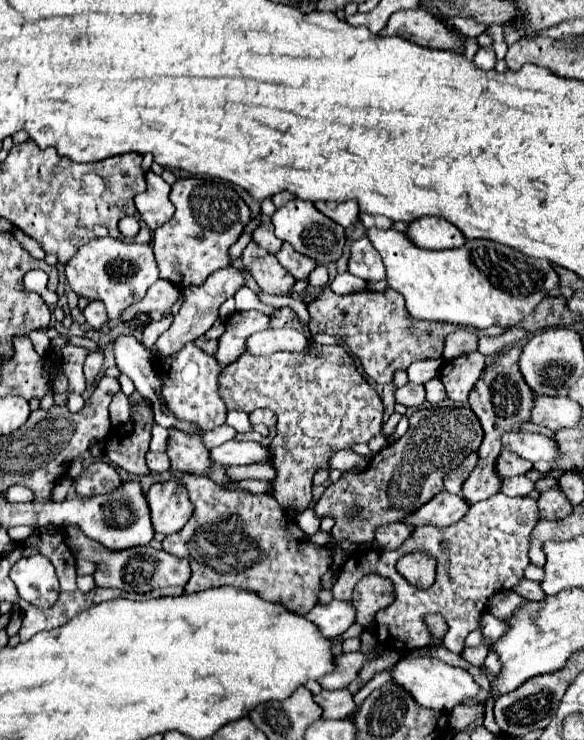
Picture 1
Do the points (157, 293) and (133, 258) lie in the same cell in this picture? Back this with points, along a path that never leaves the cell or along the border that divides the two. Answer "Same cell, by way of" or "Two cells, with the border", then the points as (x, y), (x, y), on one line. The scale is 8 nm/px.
Two cells, with the border (122, 322), (122, 312), (128, 306), (131, 306), (132, 304), (141, 301), (145, 297), (148, 289), (160, 278)

